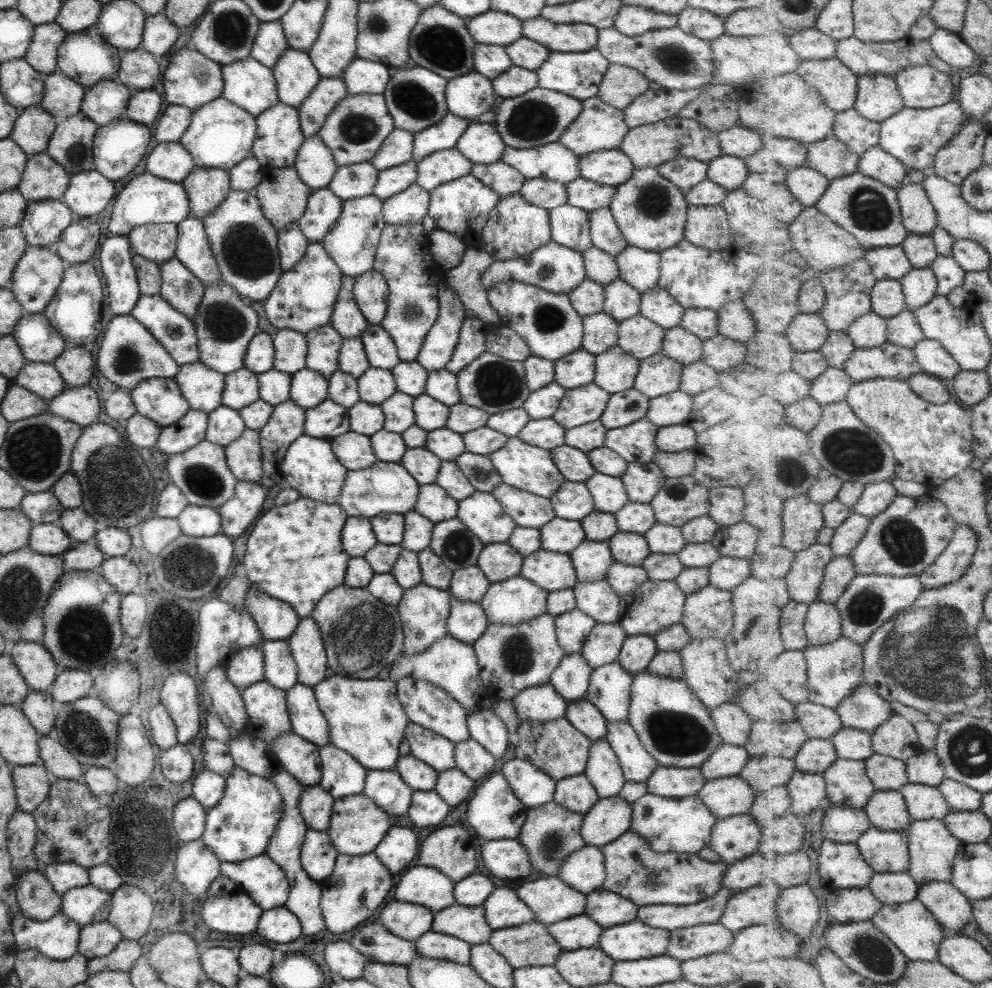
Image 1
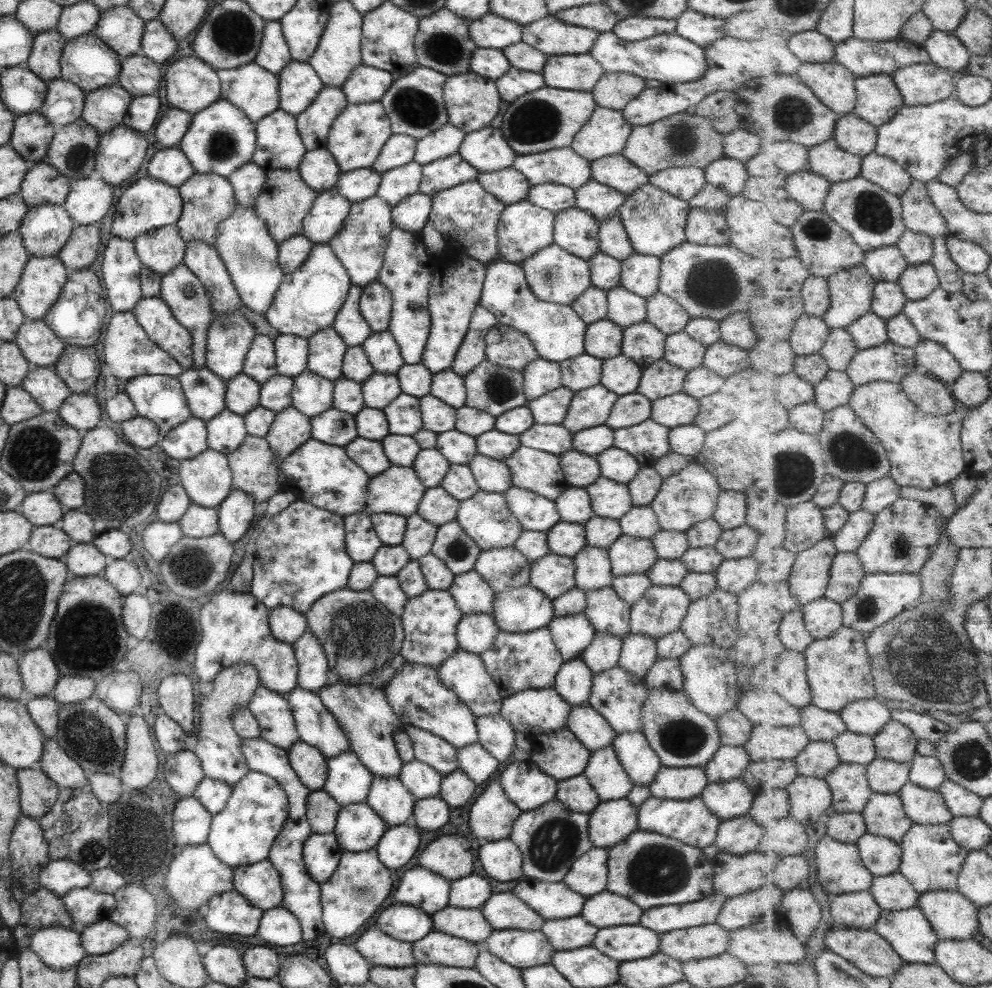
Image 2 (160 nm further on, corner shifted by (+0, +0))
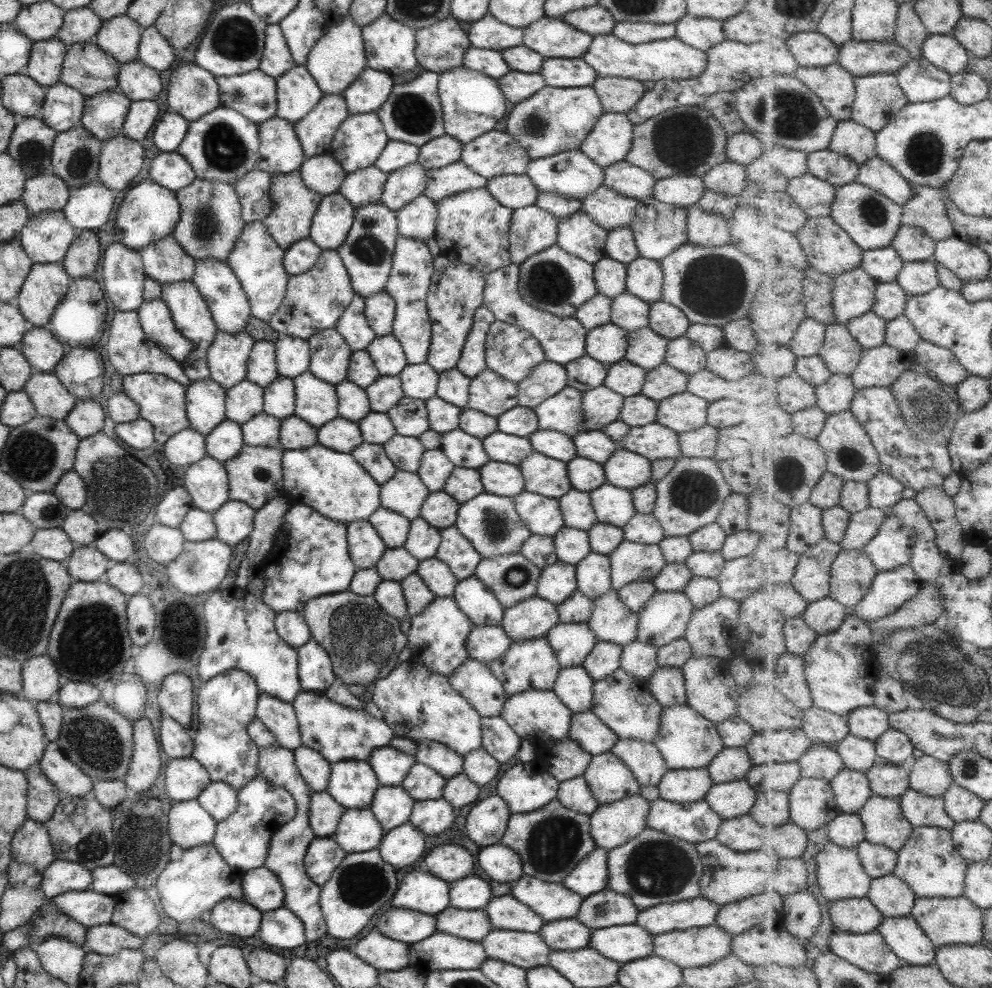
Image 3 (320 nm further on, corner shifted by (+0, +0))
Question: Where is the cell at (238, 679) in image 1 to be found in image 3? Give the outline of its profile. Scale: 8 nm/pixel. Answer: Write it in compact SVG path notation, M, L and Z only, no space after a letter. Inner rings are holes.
M236 669L213 676L199 688L196 697L198 725L193 736L193 750L190 756L207 771L210 782L223 782L237 792L258 774L258 746L251 742L246 728L255 719L255 708L260 693L253 678Z

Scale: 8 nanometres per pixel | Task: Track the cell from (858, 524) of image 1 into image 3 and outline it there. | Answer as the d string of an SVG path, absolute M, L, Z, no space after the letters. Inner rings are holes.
M869 507L858 513L852 513L846 537L840 542L844 550L864 549L880 531L886 521L887 511Z

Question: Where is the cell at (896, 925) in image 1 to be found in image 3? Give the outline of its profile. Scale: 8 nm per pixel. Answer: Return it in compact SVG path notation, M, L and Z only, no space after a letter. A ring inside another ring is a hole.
M913 916L884 918L883 923L876 932L881 933L899 958L906 960L909 965L935 965L937 948L934 942L927 936L925 930L915 921Z

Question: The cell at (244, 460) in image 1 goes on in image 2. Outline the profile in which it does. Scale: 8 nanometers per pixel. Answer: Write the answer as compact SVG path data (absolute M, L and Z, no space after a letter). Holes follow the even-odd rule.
M246 436L244 441L226 454L231 471L231 490L242 490L253 502L265 502L281 490L274 454L264 438Z

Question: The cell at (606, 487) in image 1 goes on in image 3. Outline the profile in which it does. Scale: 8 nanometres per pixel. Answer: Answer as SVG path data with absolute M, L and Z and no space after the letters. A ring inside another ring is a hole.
M603 483L588 495L597 523L621 528L636 513L628 490Z

